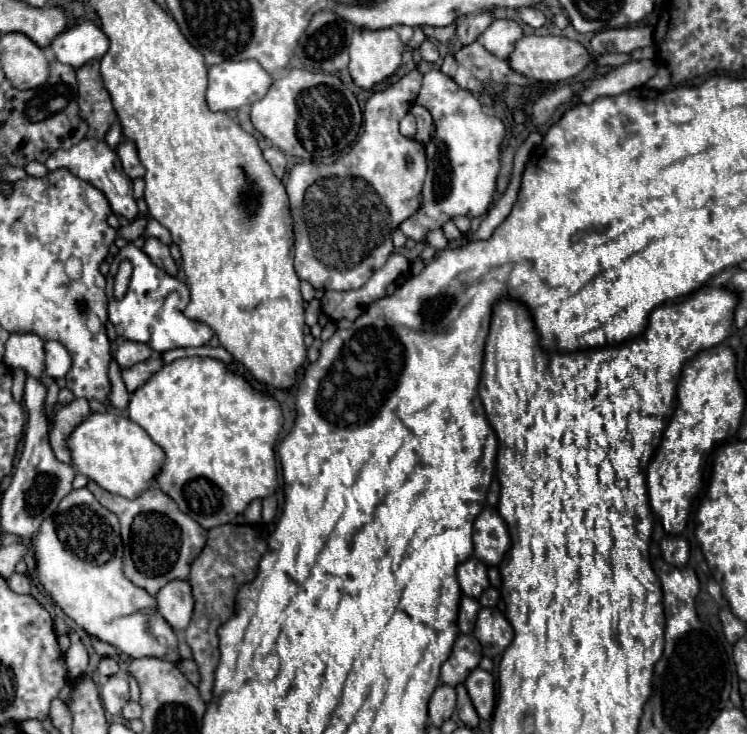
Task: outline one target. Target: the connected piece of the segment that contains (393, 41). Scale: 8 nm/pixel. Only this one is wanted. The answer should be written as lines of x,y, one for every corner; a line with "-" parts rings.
393,29
355,31
351,39
351,61
349,61
349,73
353,77
353,83
357,87
371,89
375,83
381,83
383,79
395,73
395,69
401,65
401,55
403,55
403,43

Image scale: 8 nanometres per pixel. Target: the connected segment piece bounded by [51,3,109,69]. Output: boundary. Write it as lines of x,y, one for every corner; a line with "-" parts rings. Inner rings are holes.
69,3
67,9
77,17
77,21
51,43
51,53
57,61
79,69
93,59
99,61
109,49
109,39
93,21
87,19
81,3

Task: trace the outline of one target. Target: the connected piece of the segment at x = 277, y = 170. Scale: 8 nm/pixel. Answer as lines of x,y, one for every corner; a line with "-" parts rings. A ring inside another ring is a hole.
267,147
267,149
263,151
263,157
265,157
265,161
271,165
273,173
281,179
281,177
285,175
285,165
287,165
287,157
285,157
285,153
279,151
277,147

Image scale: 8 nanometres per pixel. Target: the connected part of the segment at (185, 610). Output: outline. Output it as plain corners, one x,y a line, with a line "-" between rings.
175,579
157,593
157,609
175,633
185,631
193,615
193,593
187,581

